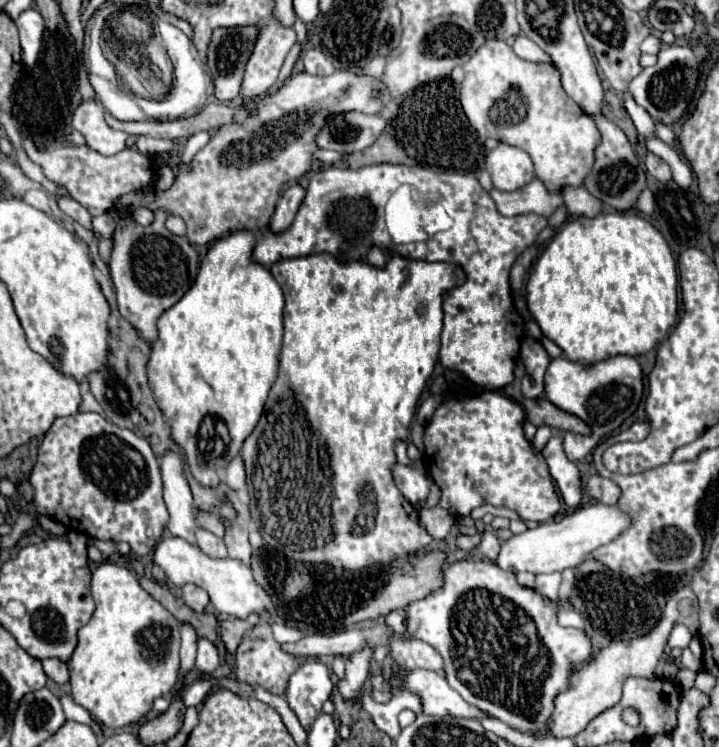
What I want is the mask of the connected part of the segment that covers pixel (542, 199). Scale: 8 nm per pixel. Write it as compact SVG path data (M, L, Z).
M535 178L529 182L525 188L517 192L499 192L491 190L489 192L497 204L497 210L503 216L515 216L515 214L541 214L541 216L551 216L557 206L563 204L561 192L549 192L545 184Z

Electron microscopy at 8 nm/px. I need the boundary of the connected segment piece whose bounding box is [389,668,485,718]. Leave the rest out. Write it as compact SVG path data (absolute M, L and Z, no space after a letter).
M407 670L395 672L389 678L391 692L409 690L421 698L423 714L433 716L459 716L459 718L483 718L485 714L461 700L461 696L447 684L447 680L433 670Z

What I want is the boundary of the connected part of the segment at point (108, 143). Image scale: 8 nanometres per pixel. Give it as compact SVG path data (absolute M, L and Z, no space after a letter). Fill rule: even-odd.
M95 100L81 102L71 116L73 130L81 132L87 146L103 156L113 156L125 148L127 134L107 126L103 118L103 106Z

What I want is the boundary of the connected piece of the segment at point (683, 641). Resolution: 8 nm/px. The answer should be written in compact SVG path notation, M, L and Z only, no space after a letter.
M677 624L675 628L673 628L673 632L671 632L671 636L669 636L669 646L671 648L687 648L689 646L689 642L691 642L691 632L687 630L687 626L683 626L683 624Z

